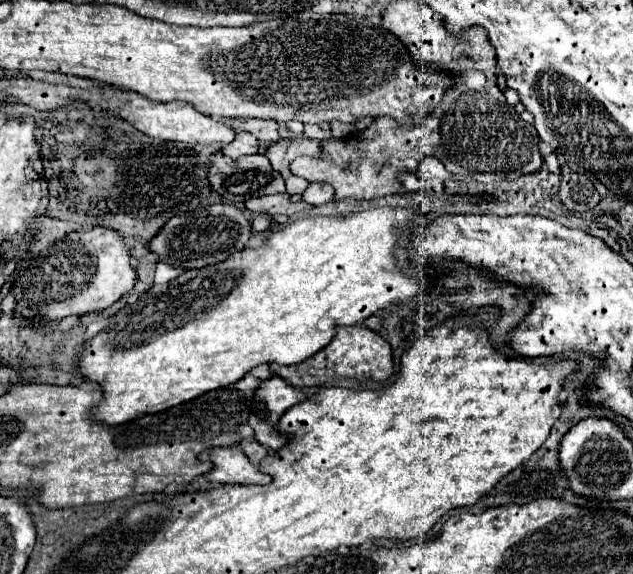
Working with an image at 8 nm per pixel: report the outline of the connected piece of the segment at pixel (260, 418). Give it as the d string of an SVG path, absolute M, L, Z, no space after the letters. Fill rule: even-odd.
M271 375L271 379L259 383L253 393L249 417L249 425L255 431L255 439L273 451L281 449L287 439L275 433L275 425L287 409L291 409L303 399L305 395L299 389L287 385L279 375Z

